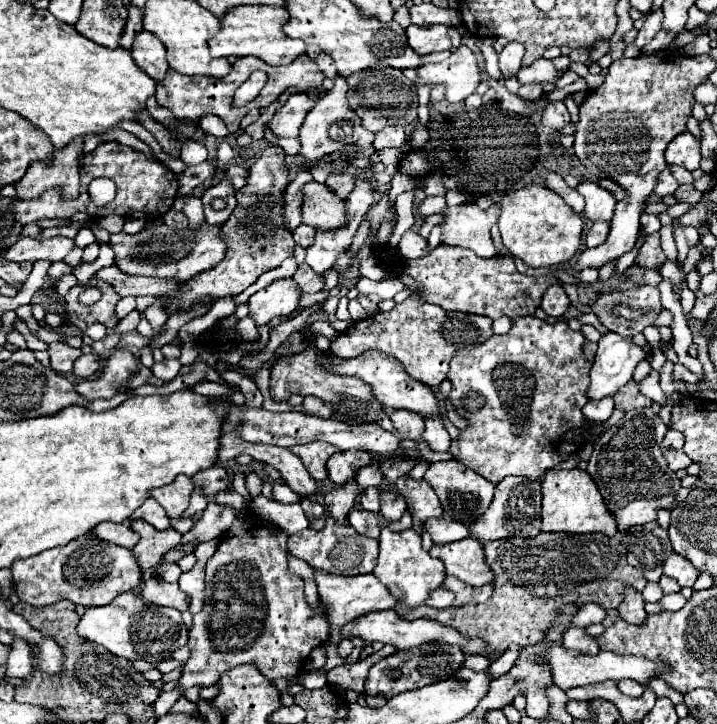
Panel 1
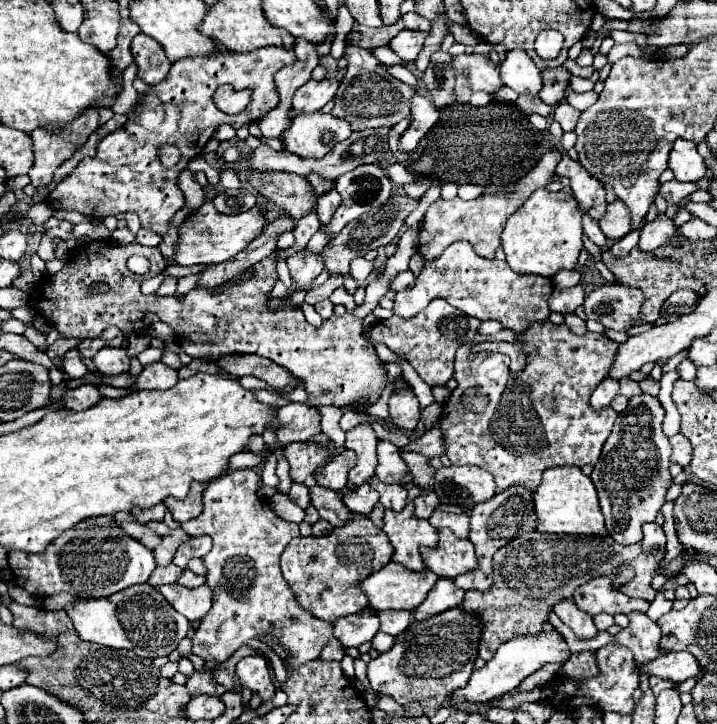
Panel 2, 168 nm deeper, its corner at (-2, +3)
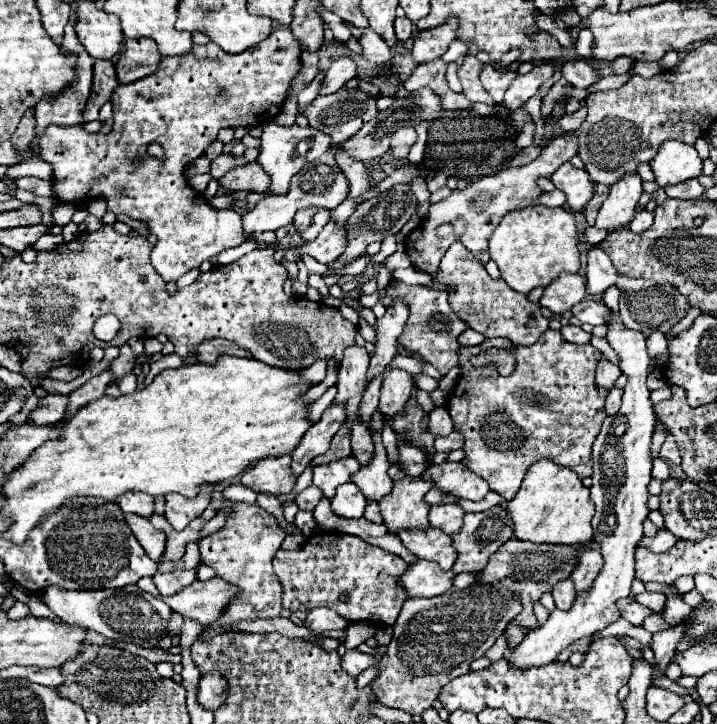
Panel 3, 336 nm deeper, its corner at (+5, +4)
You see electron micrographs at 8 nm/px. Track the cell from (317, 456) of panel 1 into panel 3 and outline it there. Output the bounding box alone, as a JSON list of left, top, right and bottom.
[241,456,297,496]

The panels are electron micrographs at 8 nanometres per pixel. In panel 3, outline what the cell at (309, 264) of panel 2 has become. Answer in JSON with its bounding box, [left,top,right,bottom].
[285,220,347,264]

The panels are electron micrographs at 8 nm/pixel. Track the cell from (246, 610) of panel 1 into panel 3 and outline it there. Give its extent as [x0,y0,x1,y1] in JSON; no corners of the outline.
[199,484,285,640]

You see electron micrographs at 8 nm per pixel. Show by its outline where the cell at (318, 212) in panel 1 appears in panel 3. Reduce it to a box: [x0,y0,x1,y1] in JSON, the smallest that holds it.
[219,162,271,192]

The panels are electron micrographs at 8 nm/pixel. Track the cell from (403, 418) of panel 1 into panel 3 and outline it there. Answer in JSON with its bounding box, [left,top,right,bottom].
[379,370,413,418]

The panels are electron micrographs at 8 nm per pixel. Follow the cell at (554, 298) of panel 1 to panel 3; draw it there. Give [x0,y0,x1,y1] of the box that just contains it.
[539,274,585,314]

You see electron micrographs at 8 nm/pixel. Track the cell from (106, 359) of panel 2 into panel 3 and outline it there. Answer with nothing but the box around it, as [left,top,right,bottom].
[109,344,135,378]

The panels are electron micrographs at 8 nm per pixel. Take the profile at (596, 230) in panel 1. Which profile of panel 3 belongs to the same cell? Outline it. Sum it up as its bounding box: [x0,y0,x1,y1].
[595,176,641,230]

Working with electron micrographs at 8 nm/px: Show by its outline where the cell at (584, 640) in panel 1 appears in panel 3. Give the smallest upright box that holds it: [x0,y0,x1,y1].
[553,580,573,610]

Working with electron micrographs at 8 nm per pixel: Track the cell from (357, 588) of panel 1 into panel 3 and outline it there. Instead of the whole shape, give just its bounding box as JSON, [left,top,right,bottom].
[399,560,453,598]

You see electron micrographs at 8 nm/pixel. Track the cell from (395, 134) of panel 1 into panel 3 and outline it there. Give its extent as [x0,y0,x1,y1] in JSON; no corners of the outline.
[389,126,417,160]

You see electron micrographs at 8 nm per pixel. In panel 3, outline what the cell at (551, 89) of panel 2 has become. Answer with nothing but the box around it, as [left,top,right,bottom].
[561,60,597,88]

